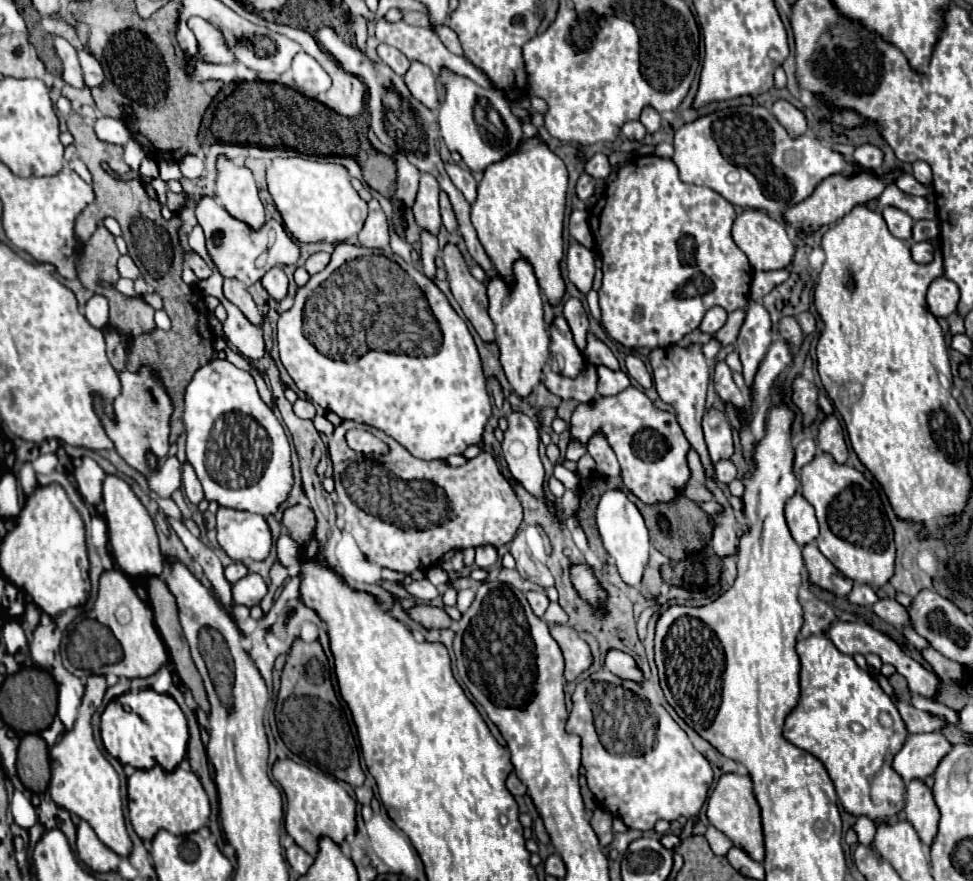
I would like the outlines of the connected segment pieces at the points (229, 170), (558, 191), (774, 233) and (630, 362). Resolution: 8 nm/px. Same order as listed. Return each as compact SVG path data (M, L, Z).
M225 155L217 157L215 195L235 219L245 221L253 229L259 229L265 223L265 209L257 195L253 173Z
M541 135L523 137L513 153L509 153L505 159L489 165L483 171L483 179L477 187L477 201L473 203L473 209L471 209L471 221L477 231L477 237L483 243L497 273L503 275L507 281L511 281L511 263L515 259L525 257L533 265L537 281L545 291L549 303L559 303L565 291L563 279L559 275L559 261L563 257L561 229L563 229L565 193L567 193L567 169L561 157L557 157L549 149L549 145L543 141Z
M745 209L737 219L735 219L735 227L733 227L733 237L735 237L735 245L747 255L751 267L755 271L777 271L777 269L785 269L793 255L795 255L795 247L785 231L785 225L771 219L767 213L757 211L757 209Z
M627 355L625 365L627 365L627 373L629 373L643 389L651 389L651 387L653 387L653 379L651 379L649 371L645 369L643 361L641 361L637 355Z

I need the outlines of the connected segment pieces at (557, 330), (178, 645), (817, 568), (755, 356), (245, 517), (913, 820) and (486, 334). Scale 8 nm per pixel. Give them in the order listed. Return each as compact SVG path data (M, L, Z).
M557 315L549 325L549 337L551 337L551 369L569 379L575 379L579 373L583 373L587 361L583 353L577 349L571 329L561 315Z
M149 577L147 581L147 591L149 591L149 601L151 601L151 609L155 613L155 621L157 621L157 629L169 649L169 655L171 655L171 661L173 661L173 667L177 671L177 675L181 677L181 681L191 689L195 701L199 707L207 709L209 707L209 701L207 701L207 695L205 695L205 687L203 687L203 681L201 681L201 675L197 673L195 669L195 663L191 659L191 653L189 653L189 643L185 643L183 639L183 631L181 631L181 623L179 623L179 615L177 615L177 603L173 599L173 593L169 591L167 583L161 579L161 577Z
M807 543L803 547L803 559L805 569L809 573L809 581L819 585L825 591L831 591L837 597L847 597L853 589L853 581L847 579L843 573L839 573L827 557L821 555L815 543Z
M749 301L749 305L745 309L745 321L743 321L739 337L735 341L737 353L741 355L743 377L745 377L747 387L751 387L753 375L755 375L759 363L763 361L771 341L773 341L771 339L771 317L769 317L767 309L757 301Z
M219 507L217 511L217 539L233 561L263 561L273 545L265 517L227 507Z
M915 779L907 787L905 797L905 817L919 833L923 845L931 847L933 839L937 837L937 823L939 823L939 809L933 801L931 789L923 785L923 781Z
M447 243L441 249L441 257L445 263L451 293L461 305L465 317L471 321L471 325L475 327L475 331L483 341L493 341L495 331L493 331L493 321L489 319L489 313L487 313L485 283L477 281L471 275L471 269L467 267L461 251L453 243Z

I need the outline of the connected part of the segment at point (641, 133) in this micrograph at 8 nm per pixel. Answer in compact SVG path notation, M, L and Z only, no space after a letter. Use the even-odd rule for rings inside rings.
M629 121L621 127L623 135L629 139L629 141L643 141L643 137L647 135L645 127L641 125L641 121Z

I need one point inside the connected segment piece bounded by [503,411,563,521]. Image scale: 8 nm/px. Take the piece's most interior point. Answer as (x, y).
(521, 440)

